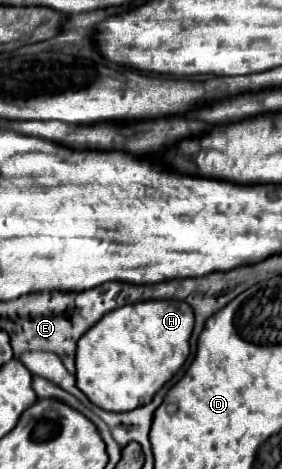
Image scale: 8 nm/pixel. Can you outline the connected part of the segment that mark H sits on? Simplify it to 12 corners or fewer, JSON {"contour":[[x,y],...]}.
{"contour":[[144,301],[102,317],[76,349],[100,409],[152,401],[184,365],[194,313]]}

